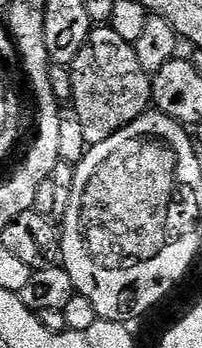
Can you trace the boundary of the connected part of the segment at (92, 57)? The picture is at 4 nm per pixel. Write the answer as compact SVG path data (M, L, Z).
M103 24L92 29L69 69L73 84L73 107L80 117L88 147L109 140L115 133L148 113L152 105L152 79L143 70L134 45L121 40L121 36L117 36L110 25Z

